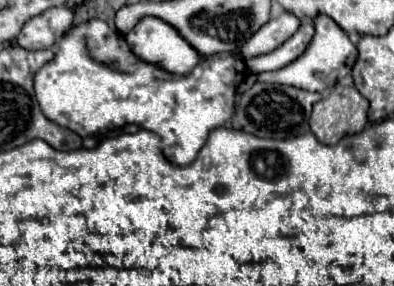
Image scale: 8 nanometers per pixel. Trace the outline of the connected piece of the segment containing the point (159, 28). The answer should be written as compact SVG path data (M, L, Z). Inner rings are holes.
M144 16L128 34L128 46L132 50L132 54L146 62L146 64L154 64L160 66L164 72L170 74L186 74L190 72L190 68L194 68L194 64L198 64L202 58L198 56L198 52L166 22L154 18L154 16Z

